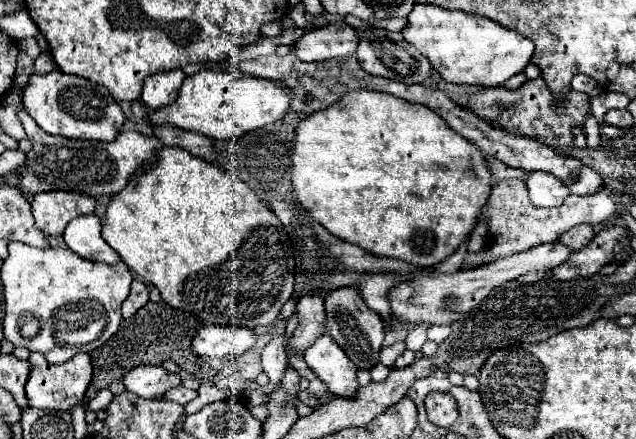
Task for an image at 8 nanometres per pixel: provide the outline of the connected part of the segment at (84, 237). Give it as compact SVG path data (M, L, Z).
M96 214L88 216L78 216L68 224L64 230L62 238L68 244L70 250L80 254L82 258L94 260L94 262L106 262L106 264L116 264L120 256L116 254L114 248L110 248L104 238L100 236L100 218Z

